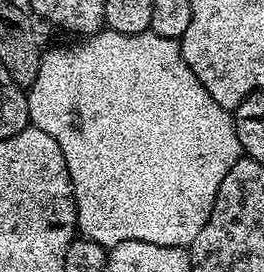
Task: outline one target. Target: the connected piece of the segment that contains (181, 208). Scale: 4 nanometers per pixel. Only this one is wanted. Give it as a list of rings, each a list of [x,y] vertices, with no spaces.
[[[101,30],[72,44],[69,48],[52,48],[40,57],[38,78],[27,89],[28,118],[31,127],[42,130],[58,142],[58,150],[62,150],[62,158],[66,158],[66,170],[72,183],[72,197],[76,199],[76,227],[87,239],[105,246],[121,244],[137,240],[138,242],[154,242],[158,246],[174,246],[182,248],[191,245],[192,240],[206,226],[208,215],[212,212],[212,204],[216,200],[216,192],[221,188],[222,180],[234,162],[242,158],[243,148],[238,142],[235,119],[229,109],[218,106],[214,98],[202,86],[202,82],[190,70],[180,53],[179,40],[162,38],[152,31],[142,34],[118,34],[111,30]]]

